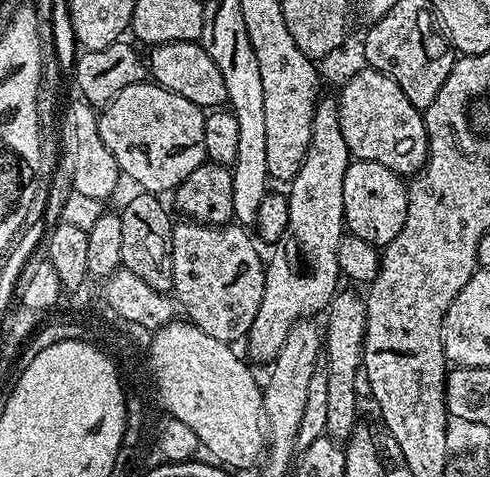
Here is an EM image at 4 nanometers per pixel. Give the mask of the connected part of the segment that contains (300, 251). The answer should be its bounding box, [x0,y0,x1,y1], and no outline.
[244,95,351,361]

